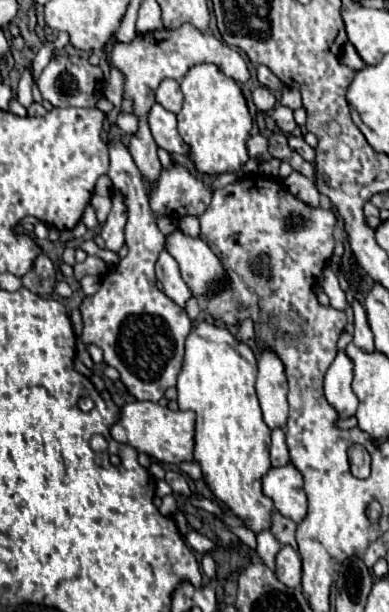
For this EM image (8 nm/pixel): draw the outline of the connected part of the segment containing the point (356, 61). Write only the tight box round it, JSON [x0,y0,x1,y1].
[343,42,365,70]

